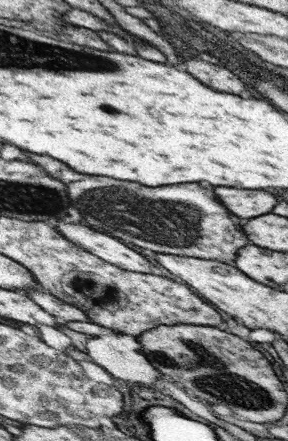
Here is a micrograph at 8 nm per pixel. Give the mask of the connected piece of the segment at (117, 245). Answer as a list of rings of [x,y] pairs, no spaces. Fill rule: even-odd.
[[[59,220],[55,226],[58,233],[65,236],[70,242],[114,266],[124,270],[176,279],[176,276],[162,265],[154,266],[150,260],[147,260],[128,244],[110,235],[93,230],[84,222],[75,224]]]

